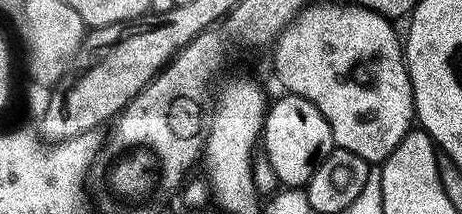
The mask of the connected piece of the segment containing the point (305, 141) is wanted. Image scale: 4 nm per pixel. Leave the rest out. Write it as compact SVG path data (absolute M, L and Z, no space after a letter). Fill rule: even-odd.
M281 93L281 98L274 101L267 107L267 114L264 116L264 125L262 131L262 153L269 158L270 166L276 173L279 185L284 188L303 188L308 185L310 176L318 163L327 156L334 148L330 124L326 124L326 116L298 94Z

